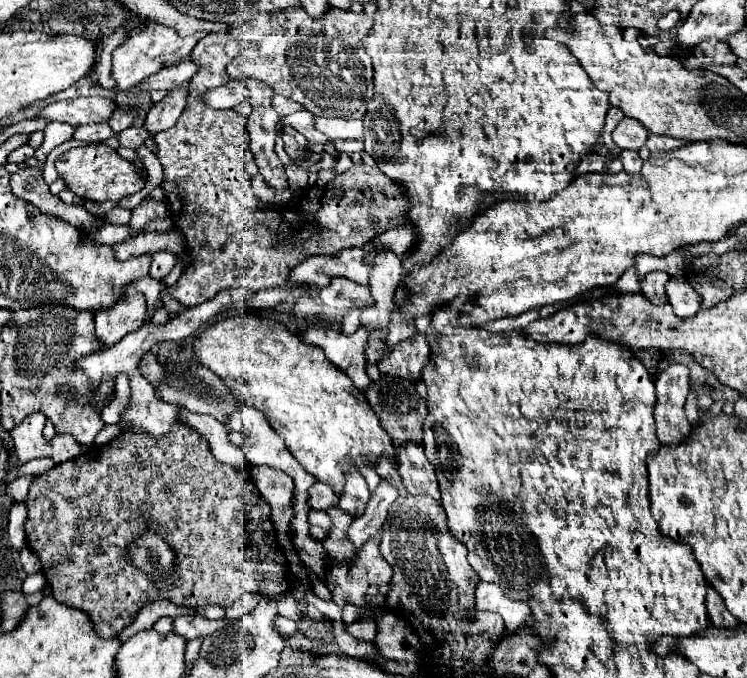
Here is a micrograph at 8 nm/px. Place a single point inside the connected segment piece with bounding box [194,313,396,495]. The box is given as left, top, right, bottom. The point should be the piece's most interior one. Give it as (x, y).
(327, 424)

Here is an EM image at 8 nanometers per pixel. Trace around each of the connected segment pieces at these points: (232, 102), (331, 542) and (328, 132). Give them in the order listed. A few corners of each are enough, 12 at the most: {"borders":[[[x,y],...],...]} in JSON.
{"borders":[[[230,81],[204,95],[214,109],[232,109],[248,99],[240,81]],[[328,539],[324,549],[336,561],[348,563],[356,549],[346,539]],[[314,117],[328,139],[362,139],[362,121]]]}

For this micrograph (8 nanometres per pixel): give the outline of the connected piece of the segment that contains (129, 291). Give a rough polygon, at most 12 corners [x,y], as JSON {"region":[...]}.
{"region":[[126,287],[124,297],[96,313],[96,337],[112,347],[144,325],[144,295]]}

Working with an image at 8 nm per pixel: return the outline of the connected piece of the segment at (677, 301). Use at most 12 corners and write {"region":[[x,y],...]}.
{"region":[[684,279],[666,283],[670,305],[678,317],[692,317],[702,295]]}

